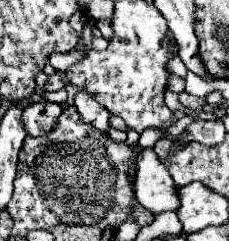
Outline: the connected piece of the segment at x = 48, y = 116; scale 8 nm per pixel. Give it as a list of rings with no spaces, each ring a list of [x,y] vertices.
[[[50,101],[32,103],[24,109],[22,123],[24,123],[28,135],[34,135],[34,137],[46,135],[54,129],[60,113],[62,113],[62,105],[58,105],[58,103],[50,103]]]

